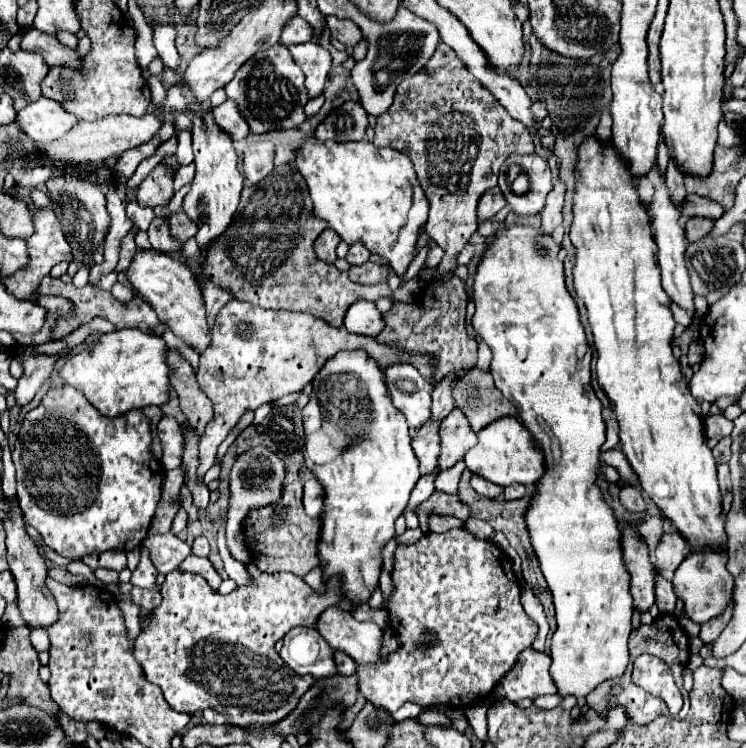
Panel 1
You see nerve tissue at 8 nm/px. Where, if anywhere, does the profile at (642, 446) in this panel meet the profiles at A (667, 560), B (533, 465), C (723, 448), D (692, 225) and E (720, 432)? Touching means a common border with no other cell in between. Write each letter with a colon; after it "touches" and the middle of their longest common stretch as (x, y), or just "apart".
A: touches (683, 536)
B: apart
C: touches (713, 458)
D: touches (684, 232)
E: touches (703, 428)

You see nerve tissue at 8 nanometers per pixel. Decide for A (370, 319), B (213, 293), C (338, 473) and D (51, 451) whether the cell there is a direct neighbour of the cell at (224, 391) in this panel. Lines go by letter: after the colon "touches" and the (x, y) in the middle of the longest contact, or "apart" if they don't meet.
A: touches (357, 333)
B: touches (219, 311)
C: touches (350, 349)
D: apart

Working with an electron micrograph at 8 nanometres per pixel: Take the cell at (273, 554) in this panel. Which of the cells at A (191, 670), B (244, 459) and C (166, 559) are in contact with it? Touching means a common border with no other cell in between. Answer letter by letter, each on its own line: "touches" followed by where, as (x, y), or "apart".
A: touches (279, 571)
B: touches (263, 507)
C: apart

